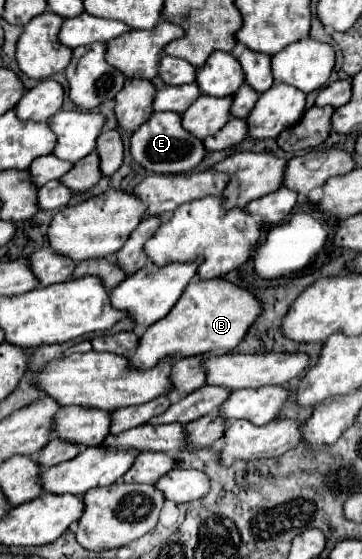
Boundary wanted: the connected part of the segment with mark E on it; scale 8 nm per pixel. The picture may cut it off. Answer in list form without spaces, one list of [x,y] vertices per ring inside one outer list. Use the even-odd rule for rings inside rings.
[[[153,112],[151,118],[133,132],[129,150],[137,164],[157,174],[189,172],[203,160],[205,154],[203,142],[191,138],[191,134],[187,134],[187,130],[181,128],[181,116],[175,112]]]

